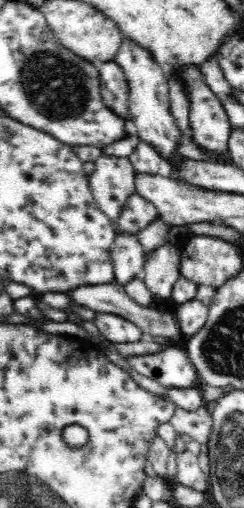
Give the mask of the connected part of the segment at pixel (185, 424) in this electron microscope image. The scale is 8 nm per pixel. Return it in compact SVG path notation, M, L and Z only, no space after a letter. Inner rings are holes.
M204 402L197 411L176 408L170 422L177 433L185 433L200 444L207 443L213 429L209 402Z

